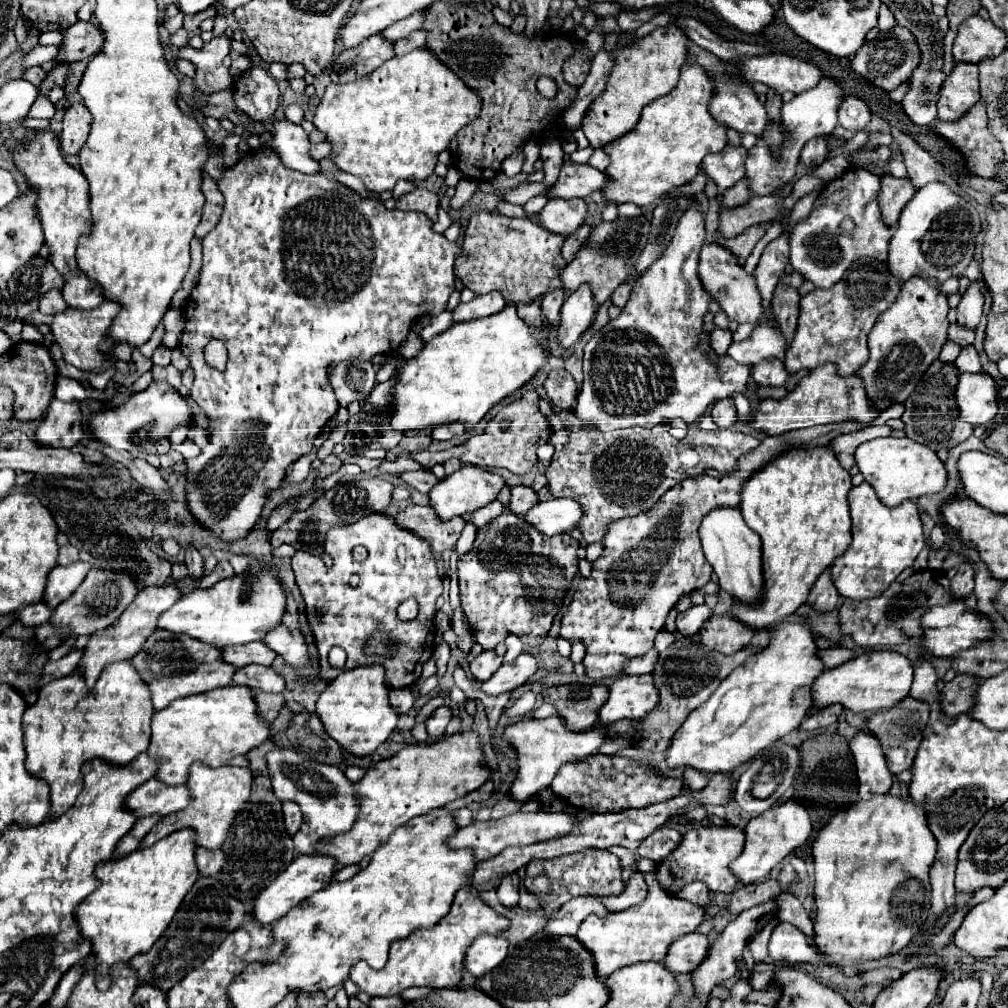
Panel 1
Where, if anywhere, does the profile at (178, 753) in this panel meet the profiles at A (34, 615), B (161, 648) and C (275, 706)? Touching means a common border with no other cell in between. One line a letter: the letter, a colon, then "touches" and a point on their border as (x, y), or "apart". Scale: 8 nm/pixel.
A: apart
B: touches (192, 694)
C: touches (255, 703)

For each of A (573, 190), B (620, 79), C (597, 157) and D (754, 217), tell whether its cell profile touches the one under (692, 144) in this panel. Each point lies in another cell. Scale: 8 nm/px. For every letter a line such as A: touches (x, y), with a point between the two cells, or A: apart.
A: touches (606, 182)
B: touches (645, 106)
C: touches (606, 157)
D: apart

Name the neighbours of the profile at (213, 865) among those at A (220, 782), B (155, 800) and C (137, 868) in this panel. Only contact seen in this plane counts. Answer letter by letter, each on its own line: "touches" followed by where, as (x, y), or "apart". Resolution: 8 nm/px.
A: touches (208, 849)
B: apart
C: touches (195, 862)

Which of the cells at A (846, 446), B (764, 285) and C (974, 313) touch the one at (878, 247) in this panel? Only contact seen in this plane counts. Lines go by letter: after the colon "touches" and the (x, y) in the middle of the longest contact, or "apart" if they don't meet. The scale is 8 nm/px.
A: apart
B: touches (788, 247)
C: apart

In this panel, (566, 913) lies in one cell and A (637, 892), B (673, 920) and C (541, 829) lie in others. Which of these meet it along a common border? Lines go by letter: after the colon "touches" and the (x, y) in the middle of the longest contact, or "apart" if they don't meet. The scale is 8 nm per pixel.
A: touches (603, 905)
B: touches (588, 916)
C: apart

